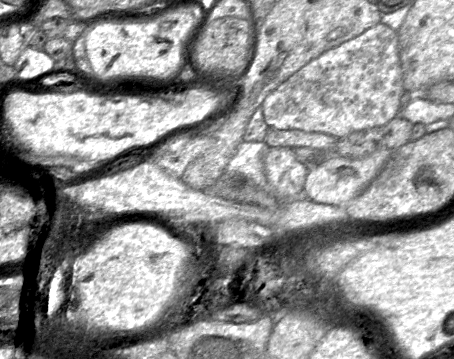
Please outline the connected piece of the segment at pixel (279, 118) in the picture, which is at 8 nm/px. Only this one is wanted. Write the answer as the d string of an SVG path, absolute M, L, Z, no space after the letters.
M379 23L311 60L272 91L263 101L261 108L269 127L321 132L340 139L355 131L387 124L398 116L404 93L397 33Z

